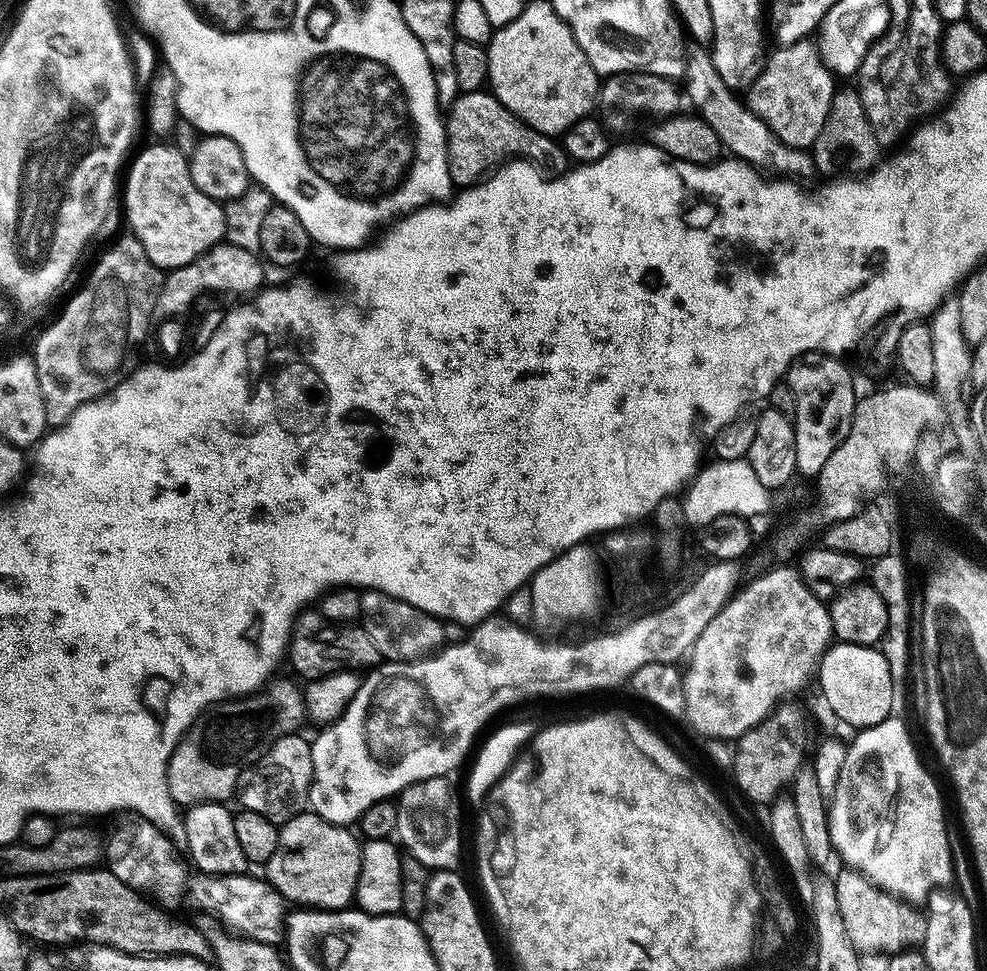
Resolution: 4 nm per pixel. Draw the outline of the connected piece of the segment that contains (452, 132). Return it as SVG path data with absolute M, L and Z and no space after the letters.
M488 90L457 95L446 112L444 137L448 140L450 178L456 186L477 183L485 173L509 158L527 158L541 169L549 168L552 174L563 174L570 167L568 154L559 139L542 134L522 122Z

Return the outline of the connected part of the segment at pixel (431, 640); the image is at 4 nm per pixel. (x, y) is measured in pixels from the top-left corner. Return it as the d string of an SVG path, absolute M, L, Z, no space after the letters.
M368 590L363 593L360 620L364 633L374 646L378 646L381 657L388 662L409 664L411 660L426 660L446 644L445 621L381 592Z

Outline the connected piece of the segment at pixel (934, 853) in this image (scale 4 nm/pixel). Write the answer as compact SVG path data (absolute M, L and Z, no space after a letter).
M892 714L877 725L859 729L856 737L850 740L836 789L830 793L828 825L832 846L851 871L860 872L869 883L897 900L920 906L937 890L947 889L944 887L953 883L954 848L952 844L948 845L948 828L944 825L940 788L935 778L924 769L907 726L897 716Z

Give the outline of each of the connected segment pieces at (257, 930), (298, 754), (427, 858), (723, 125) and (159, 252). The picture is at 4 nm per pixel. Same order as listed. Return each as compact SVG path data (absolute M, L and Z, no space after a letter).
M253 874L238 876L217 876L209 879L204 888L204 896L208 904L225 920L223 923L229 929L235 930L250 940L263 944L279 945L285 939L286 933L286 901L280 891L267 879L260 880Z
M300 734L280 736L240 774L236 783L241 809L262 814L270 822L281 825L308 808L308 791L312 785L312 745Z
M435 776L414 782L401 790L395 801L398 810L395 839L407 855L430 870L456 870L461 867L460 800L450 781L448 776Z
M692 46L687 49L684 61L682 88L686 93L686 100L694 107L695 115L706 121L712 127L714 134L718 134L721 145L728 148L733 157L745 160L757 170L769 168L769 173L783 174L788 178L804 178L812 172L813 157L803 148L787 148L786 145L772 133L760 118L758 118L741 100L737 93L729 88L725 73L718 69L717 61L707 47Z
M152 142L149 148L144 148L136 156L132 169L128 172L128 185L123 185L124 212L128 215L128 224L131 235L142 242L142 250L150 258L150 262L161 270L181 268L190 262L194 262L202 253L215 248L225 239L224 210L221 201L212 200L190 178L188 169L189 157L184 156L176 148L164 144L168 142Z

